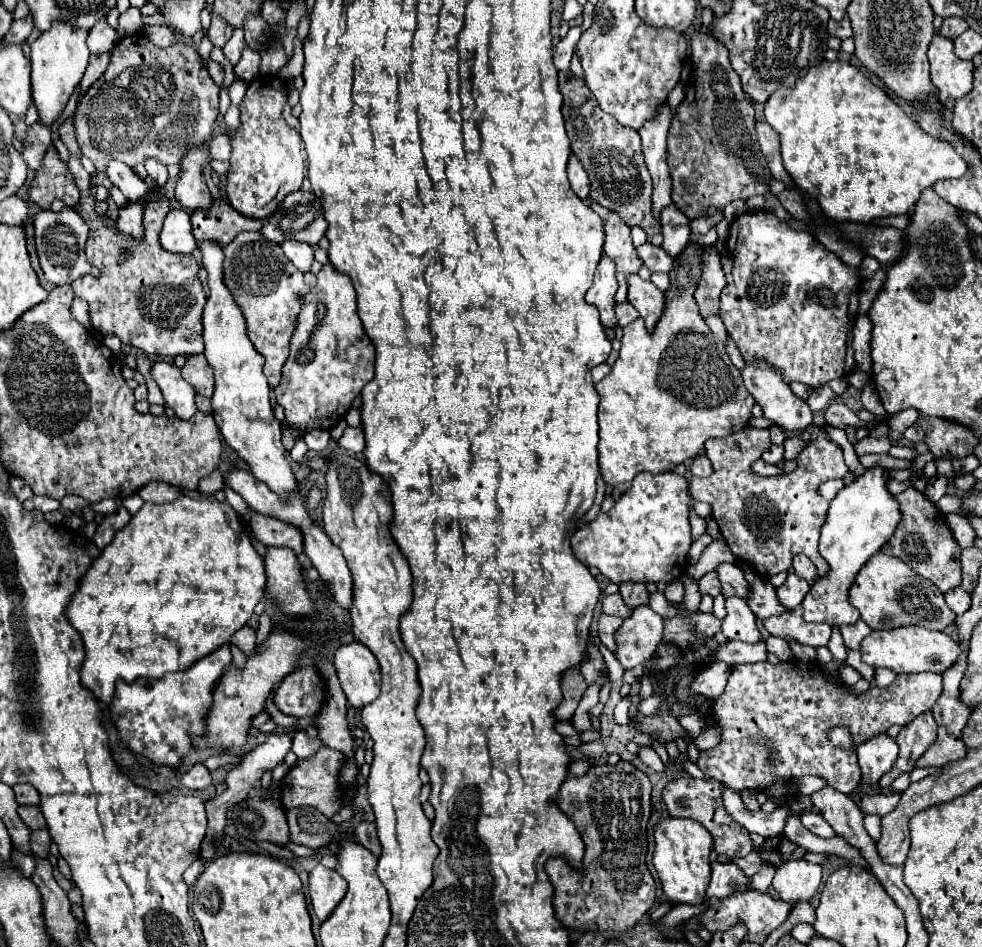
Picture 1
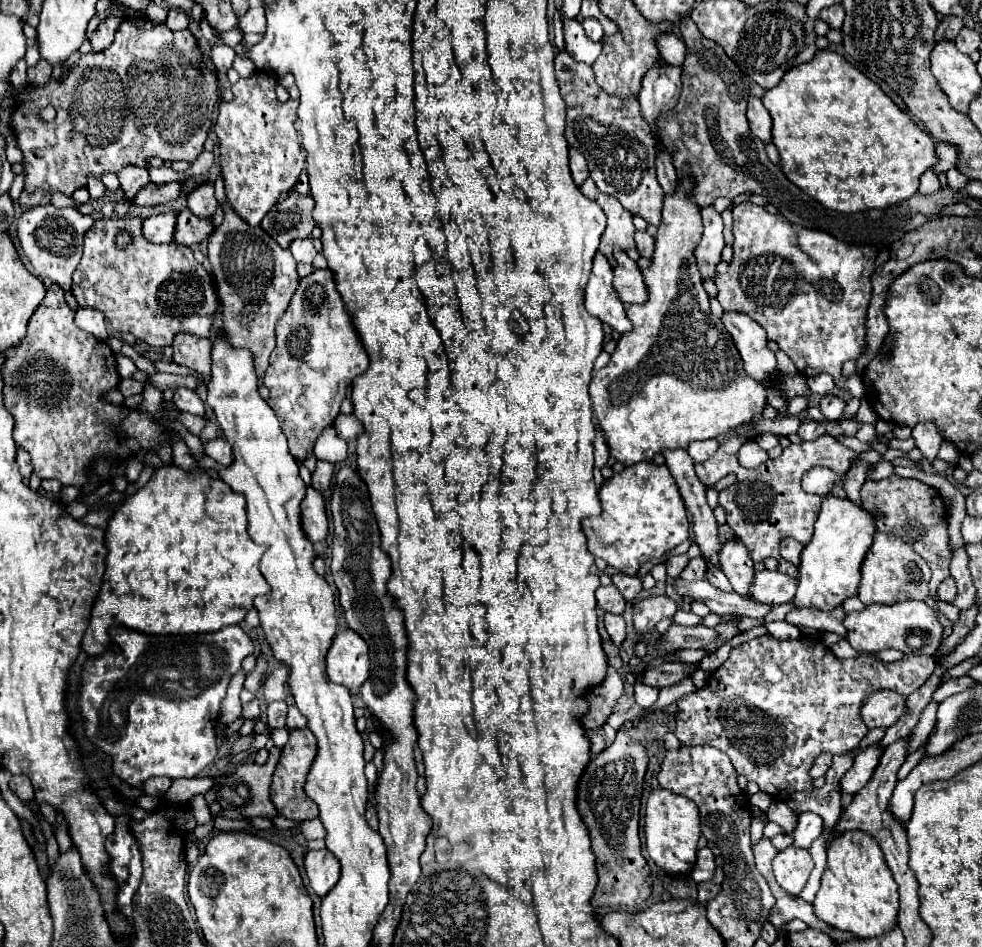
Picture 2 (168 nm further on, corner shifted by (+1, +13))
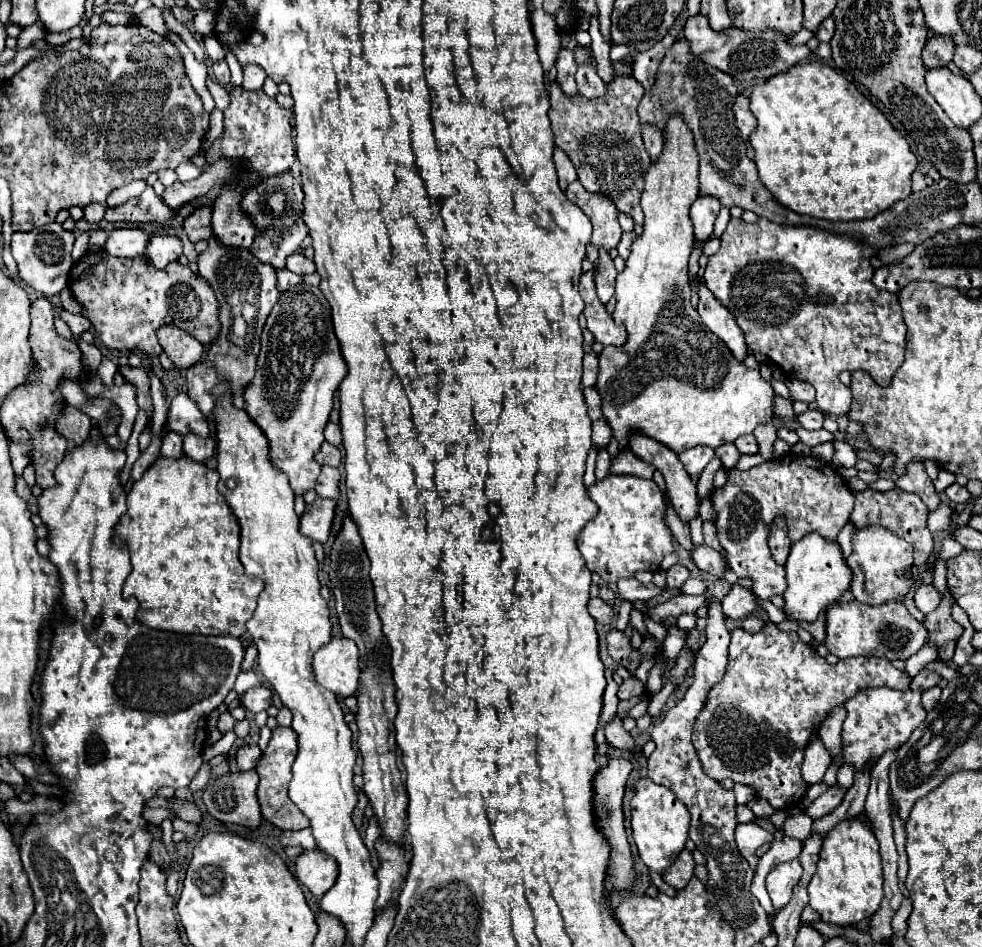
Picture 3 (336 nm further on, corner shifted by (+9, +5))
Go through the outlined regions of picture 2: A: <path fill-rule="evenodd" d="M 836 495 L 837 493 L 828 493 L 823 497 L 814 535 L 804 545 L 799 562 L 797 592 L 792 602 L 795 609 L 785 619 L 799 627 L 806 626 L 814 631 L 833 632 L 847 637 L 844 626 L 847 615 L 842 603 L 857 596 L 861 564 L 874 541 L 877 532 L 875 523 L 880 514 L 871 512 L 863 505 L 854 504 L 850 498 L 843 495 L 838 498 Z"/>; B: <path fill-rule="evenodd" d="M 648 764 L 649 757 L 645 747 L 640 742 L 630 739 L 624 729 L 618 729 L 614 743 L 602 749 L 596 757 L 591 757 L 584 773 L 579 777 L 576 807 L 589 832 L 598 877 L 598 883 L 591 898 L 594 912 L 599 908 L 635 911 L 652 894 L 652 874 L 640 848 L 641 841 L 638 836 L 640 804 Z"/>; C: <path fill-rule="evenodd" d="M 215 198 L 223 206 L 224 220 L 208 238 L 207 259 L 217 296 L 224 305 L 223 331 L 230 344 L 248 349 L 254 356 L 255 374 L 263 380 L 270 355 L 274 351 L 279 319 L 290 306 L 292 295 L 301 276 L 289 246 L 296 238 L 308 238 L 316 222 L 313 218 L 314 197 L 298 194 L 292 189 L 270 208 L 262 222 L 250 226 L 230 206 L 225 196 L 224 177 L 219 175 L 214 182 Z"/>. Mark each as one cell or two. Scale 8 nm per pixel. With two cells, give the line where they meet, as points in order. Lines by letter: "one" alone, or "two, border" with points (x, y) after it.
A: two, border (841, 606), (838, 605), (830, 611), (822, 611), (810, 607), (795, 609)
B: one
C: two, border (258, 225), (280, 245), (288, 248)

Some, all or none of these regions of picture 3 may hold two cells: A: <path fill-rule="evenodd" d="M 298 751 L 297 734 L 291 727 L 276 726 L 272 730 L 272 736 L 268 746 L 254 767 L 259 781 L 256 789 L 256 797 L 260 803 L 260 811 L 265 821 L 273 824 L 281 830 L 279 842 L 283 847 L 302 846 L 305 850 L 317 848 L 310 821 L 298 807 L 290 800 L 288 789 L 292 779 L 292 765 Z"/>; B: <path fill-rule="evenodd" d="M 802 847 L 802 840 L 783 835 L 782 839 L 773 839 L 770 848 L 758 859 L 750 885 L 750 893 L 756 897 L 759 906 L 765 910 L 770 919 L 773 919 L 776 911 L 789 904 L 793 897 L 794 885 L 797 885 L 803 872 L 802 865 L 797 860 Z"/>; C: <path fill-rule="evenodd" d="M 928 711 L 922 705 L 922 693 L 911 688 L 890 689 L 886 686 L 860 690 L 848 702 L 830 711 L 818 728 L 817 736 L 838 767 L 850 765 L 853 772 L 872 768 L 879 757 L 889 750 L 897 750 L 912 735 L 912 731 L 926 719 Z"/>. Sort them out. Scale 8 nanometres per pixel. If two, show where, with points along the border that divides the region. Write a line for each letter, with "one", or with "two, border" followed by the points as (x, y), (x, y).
A: two, border (309, 827), (295, 830), (281, 831)
B: two, border (796, 859), (778, 863), (765, 876), (766, 893), (777, 910)
C: two, border (845, 704), (846, 715), (840, 733), (840, 755), (843, 764)

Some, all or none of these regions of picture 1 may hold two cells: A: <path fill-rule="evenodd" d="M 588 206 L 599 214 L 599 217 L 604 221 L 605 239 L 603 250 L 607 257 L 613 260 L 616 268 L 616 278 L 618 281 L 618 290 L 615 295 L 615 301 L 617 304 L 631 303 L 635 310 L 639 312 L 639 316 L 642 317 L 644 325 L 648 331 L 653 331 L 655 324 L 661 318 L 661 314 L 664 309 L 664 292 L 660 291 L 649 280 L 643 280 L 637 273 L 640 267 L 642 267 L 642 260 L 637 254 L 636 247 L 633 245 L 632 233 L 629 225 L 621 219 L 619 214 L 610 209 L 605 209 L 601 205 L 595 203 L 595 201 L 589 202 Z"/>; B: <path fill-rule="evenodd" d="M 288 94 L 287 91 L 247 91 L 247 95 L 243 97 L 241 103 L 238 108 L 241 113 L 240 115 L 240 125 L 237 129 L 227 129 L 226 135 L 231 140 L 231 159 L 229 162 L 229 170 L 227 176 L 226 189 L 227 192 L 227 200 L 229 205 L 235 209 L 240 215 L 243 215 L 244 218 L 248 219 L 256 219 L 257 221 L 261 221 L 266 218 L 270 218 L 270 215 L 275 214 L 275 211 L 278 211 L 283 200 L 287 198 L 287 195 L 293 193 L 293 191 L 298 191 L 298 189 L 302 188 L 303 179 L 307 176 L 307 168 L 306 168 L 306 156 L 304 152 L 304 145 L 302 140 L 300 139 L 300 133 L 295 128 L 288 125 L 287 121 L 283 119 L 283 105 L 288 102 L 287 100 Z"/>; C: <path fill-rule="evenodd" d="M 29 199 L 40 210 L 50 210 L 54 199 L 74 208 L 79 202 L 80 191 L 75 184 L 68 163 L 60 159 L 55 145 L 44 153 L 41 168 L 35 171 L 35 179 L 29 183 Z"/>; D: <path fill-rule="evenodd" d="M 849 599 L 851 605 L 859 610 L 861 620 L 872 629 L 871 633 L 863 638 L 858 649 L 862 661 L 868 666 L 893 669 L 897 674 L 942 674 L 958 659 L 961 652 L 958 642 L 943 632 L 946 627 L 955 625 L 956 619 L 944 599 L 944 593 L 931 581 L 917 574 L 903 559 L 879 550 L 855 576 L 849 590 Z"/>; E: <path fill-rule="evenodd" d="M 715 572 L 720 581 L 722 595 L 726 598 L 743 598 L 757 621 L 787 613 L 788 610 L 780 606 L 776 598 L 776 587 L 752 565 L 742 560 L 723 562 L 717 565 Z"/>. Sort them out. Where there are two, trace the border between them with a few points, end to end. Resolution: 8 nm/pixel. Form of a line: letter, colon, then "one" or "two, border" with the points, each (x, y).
A: two, border (636, 274), (629, 273), (625, 277), (627, 300)
B: one
C: one
D: two, border (872, 630), (905, 624), (921, 624), (926, 628), (942, 631)
E: two, border (736, 562), (735, 564), (742, 571), (747, 583), (745, 601)

